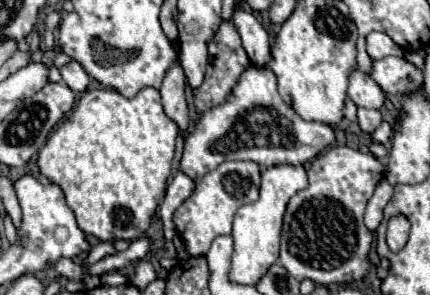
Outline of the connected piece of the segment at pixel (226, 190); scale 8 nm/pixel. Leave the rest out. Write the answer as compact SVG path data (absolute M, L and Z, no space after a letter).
M223 162L207 176L195 182L195 192L175 210L173 222L179 236L187 242L189 256L205 256L217 236L231 234L233 216L239 206L255 202L259 194L259 164L255 162Z

